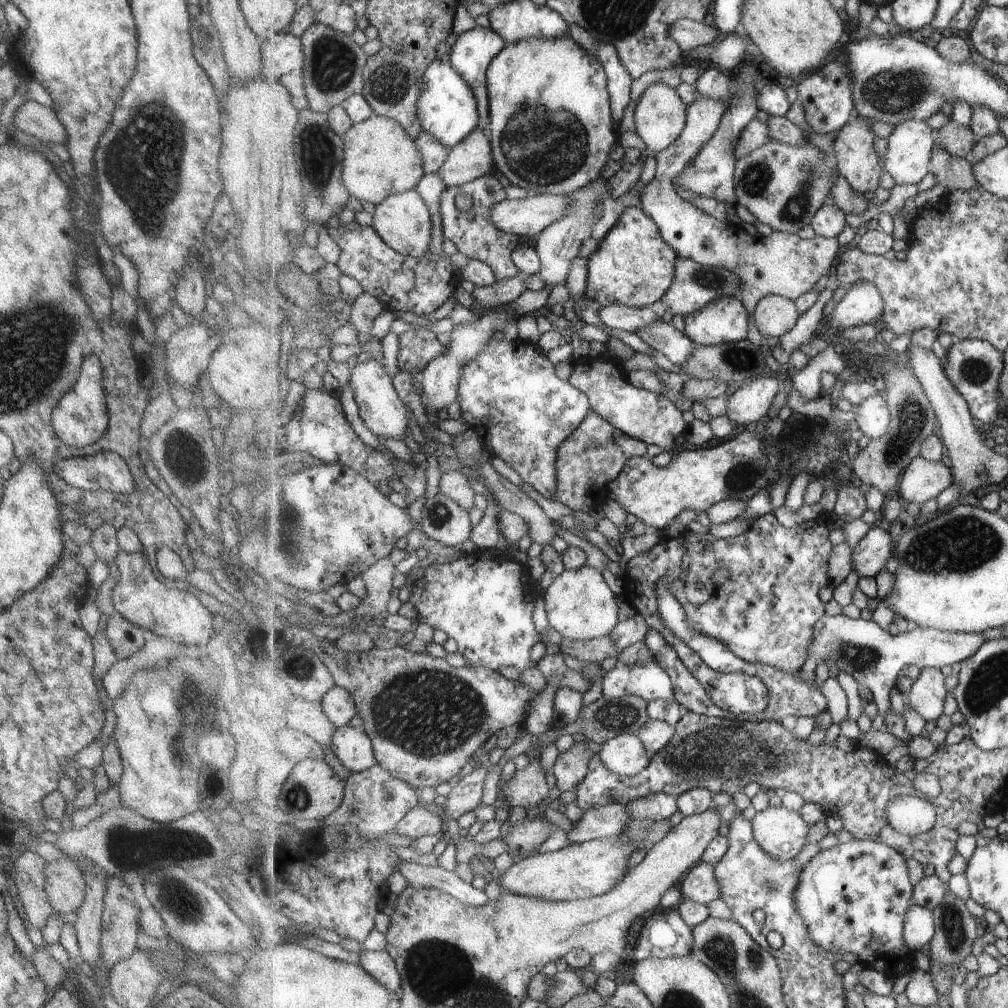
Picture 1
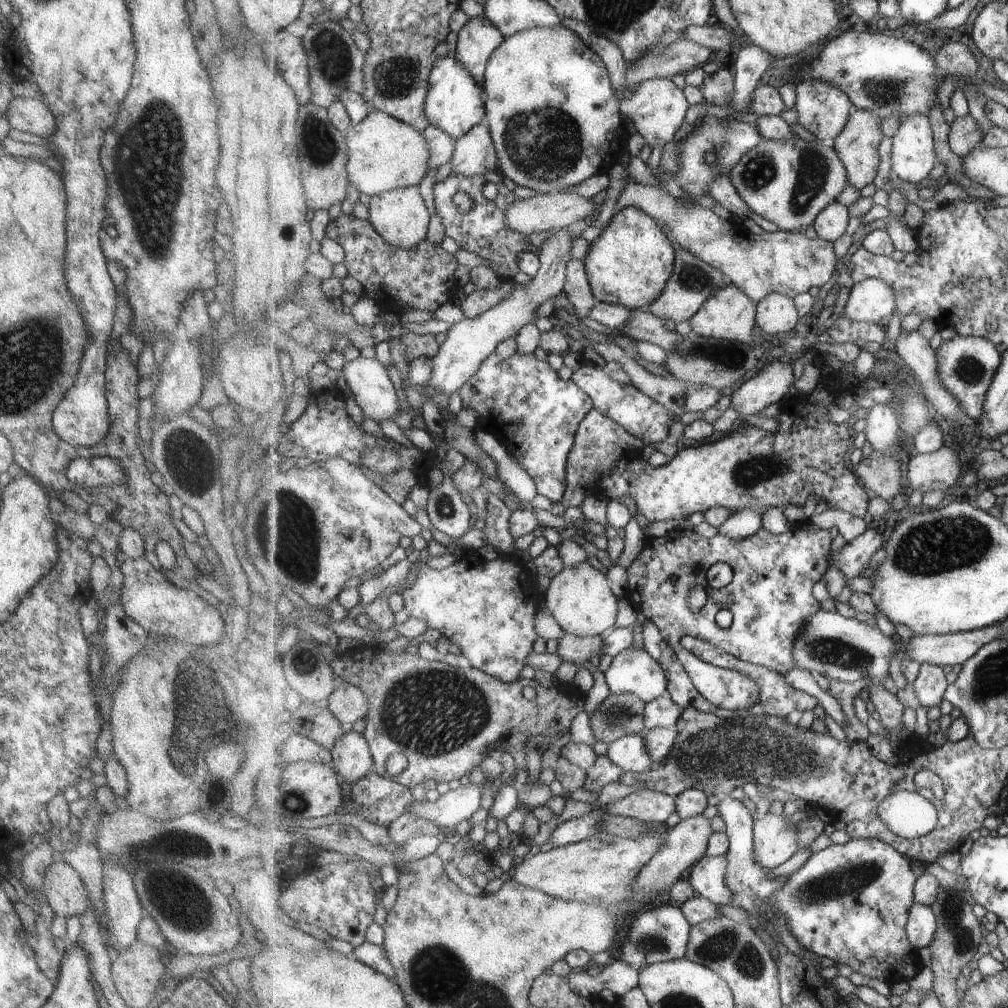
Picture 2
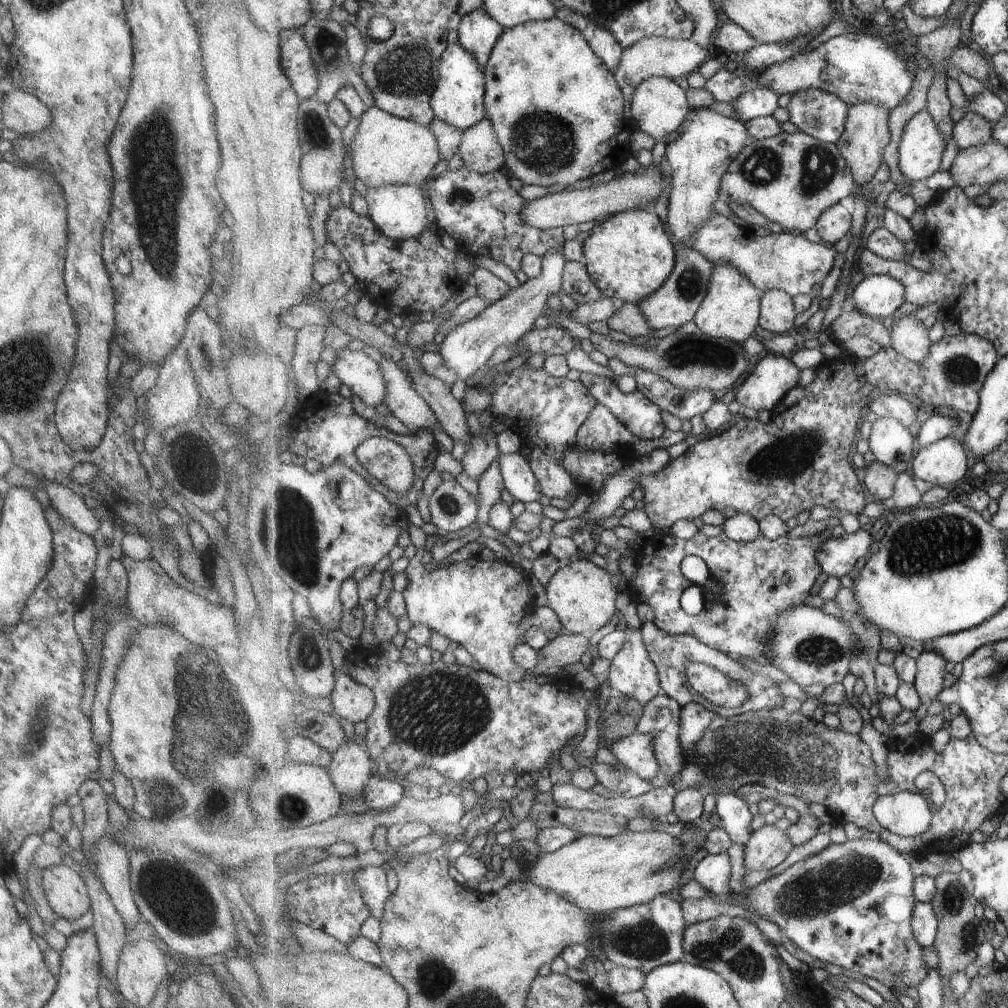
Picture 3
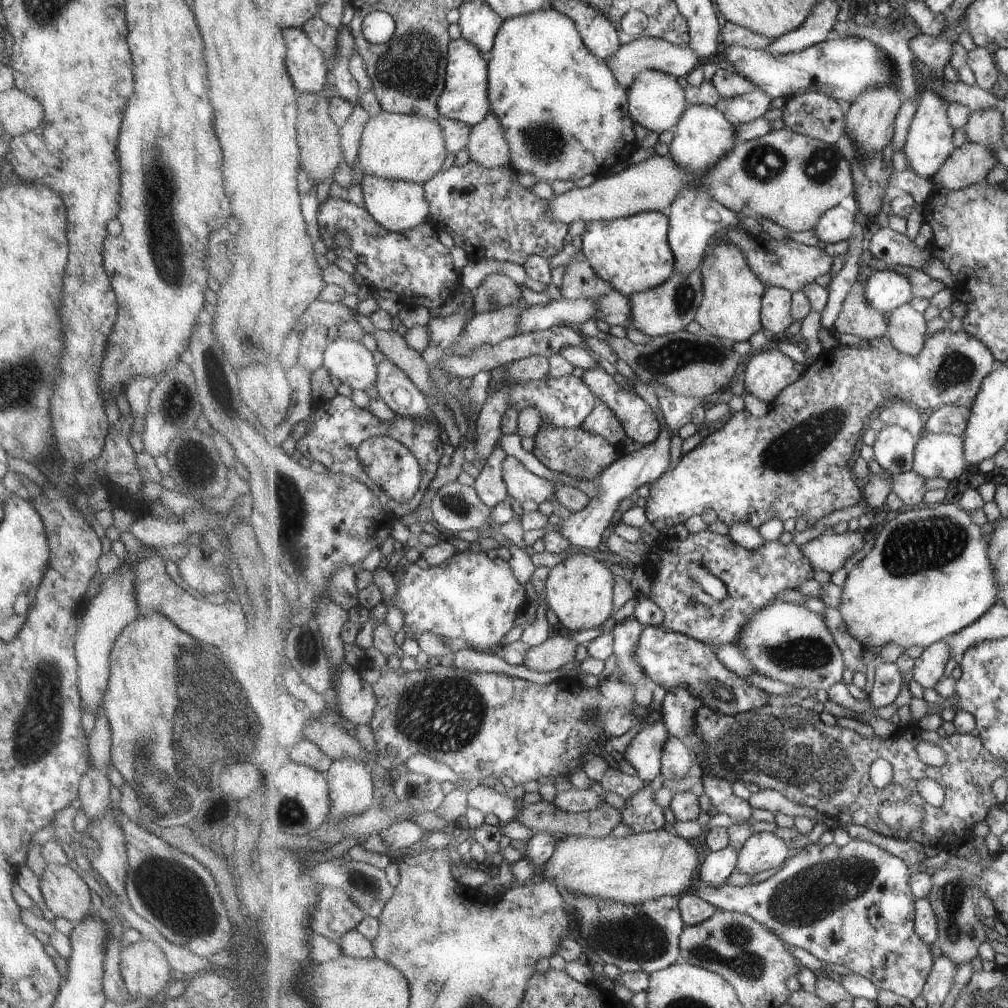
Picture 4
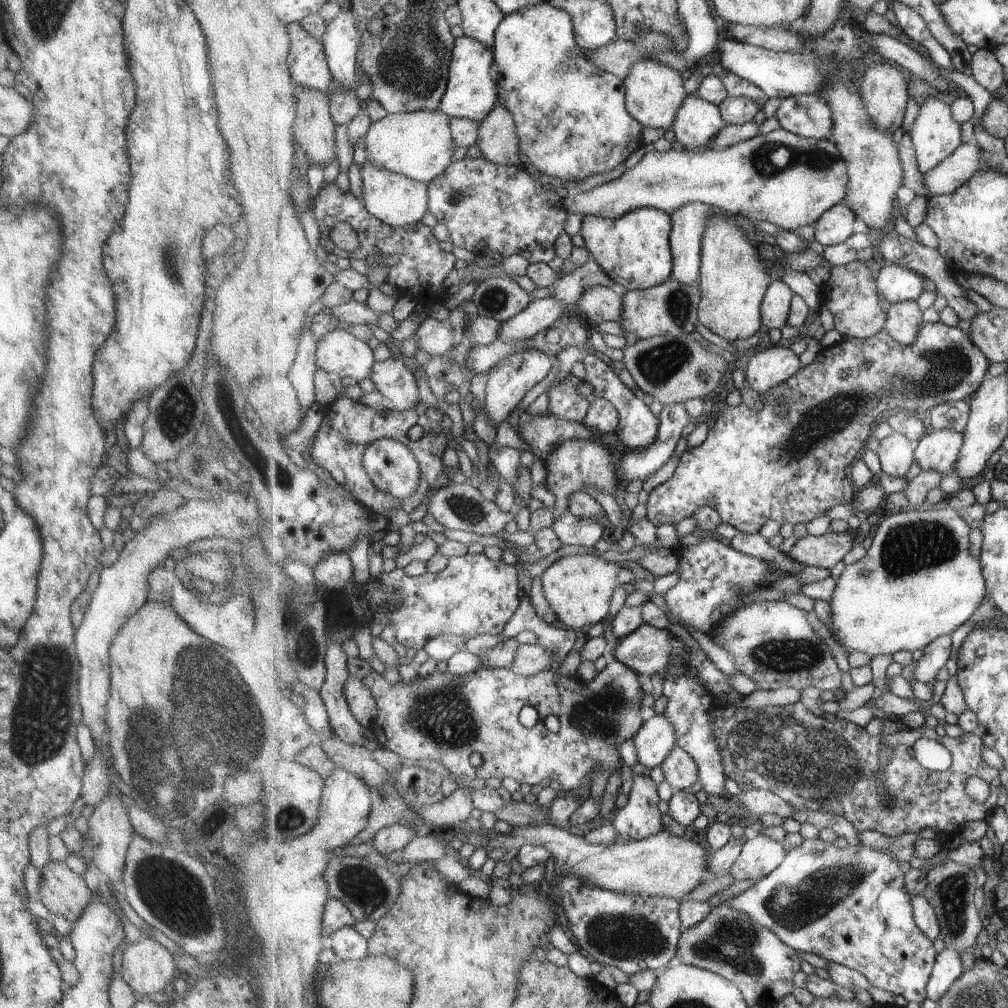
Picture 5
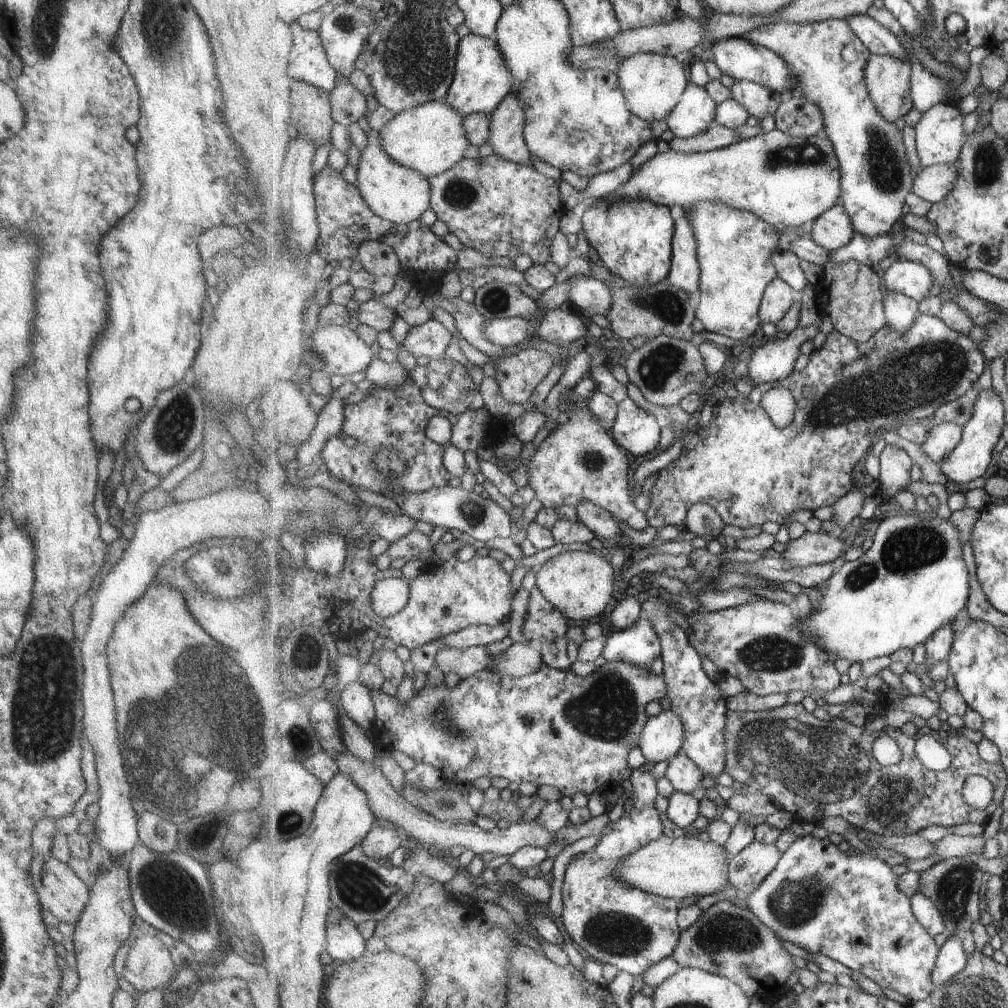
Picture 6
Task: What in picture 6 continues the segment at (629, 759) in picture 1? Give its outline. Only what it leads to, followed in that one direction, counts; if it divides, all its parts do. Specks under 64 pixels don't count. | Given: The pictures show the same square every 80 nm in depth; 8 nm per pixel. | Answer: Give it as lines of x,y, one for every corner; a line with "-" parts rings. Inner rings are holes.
664,710
651,717
645,725
639,748
649,762
675,757
685,744
685,727
681,717
673,710

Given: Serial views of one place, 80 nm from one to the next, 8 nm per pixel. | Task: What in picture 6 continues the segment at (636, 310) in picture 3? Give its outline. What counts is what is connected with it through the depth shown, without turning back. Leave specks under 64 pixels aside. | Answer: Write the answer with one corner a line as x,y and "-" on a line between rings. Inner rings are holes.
571,275
565,282
573,307
585,316
606,316
615,306
615,292
610,289
609,284
601,282
597,277

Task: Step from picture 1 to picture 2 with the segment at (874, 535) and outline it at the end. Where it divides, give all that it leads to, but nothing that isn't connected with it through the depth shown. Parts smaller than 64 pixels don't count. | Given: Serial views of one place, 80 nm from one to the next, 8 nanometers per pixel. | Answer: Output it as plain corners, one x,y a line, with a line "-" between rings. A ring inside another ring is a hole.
866,529
851,541
847,541
839,551
829,555
828,562
838,568
846,579
863,576
861,572
869,566
873,554
884,548
885,538
876,529

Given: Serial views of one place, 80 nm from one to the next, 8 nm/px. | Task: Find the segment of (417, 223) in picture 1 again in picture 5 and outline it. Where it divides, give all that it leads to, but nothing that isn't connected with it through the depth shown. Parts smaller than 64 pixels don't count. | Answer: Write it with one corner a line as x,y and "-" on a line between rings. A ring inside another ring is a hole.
366,159
361,168
362,199
373,216
394,227
416,223
430,212
429,185
407,175
390,171

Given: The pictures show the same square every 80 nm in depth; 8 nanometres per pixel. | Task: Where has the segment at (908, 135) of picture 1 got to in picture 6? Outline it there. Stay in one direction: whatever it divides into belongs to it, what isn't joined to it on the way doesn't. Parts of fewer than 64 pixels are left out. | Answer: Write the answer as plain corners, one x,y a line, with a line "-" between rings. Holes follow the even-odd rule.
939,103
933,106
929,112
922,115
921,120
915,125
918,153
921,166
931,167
947,163
952,165
960,159
964,150
967,134
965,134
964,115
959,112
957,105
951,103

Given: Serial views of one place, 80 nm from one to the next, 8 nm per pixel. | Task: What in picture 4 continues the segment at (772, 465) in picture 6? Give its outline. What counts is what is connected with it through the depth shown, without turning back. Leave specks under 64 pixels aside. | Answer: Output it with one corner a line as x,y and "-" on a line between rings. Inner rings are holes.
945,327
941,331
928,334
923,350
917,355
908,355
907,353
901,352
898,348
895,348
895,345
890,341
888,336
873,339
868,342
870,344
868,347
840,345
820,353
808,366
804,375
801,376
799,380
790,384
784,391
781,391
780,394
777,395
777,398
773,402
767,404
768,410
764,415
757,417
746,409
735,411
730,420
721,426
721,428
715,428
711,434
703,438
702,443
688,453
685,453
675,468
666,472
660,479
657,479
651,484
650,494
647,497
647,503
645,505
649,522
659,530
663,530
663,528
669,528
669,526
674,527
676,524
684,524
691,516
697,516
697,514
702,515
705,511
713,509
718,512
720,520
729,526
735,523
747,523
755,528
761,528
768,520
774,518
780,518
781,520
789,520
789,518
793,518
793,520
799,520
799,518
812,520
815,518
817,520
823,518
823,516
829,516
829,514
835,512
835,510
851,508
851,506
855,506
855,504
862,504
864,500
863,487
862,483
853,477
851,458
854,458
853,456
855,456
855,452
857,452
857,448
859,448
859,442
861,442
861,438
863,438
863,432
869,428
870,419
874,417
880,409
886,409
891,398
907,400
910,405
913,405
924,414
928,414
945,405
959,405
971,408
973,401
981,390
984,380
987,379
989,374
995,371
999,365
991,349
983,341
971,336
965,330
950,332
949,329

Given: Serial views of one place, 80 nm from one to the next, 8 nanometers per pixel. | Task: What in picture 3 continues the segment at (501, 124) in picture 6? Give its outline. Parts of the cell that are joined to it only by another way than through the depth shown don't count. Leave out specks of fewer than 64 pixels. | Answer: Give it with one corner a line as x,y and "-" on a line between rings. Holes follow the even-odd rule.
489,117
464,132
459,155
463,167
477,169
485,174
506,168
504,148

